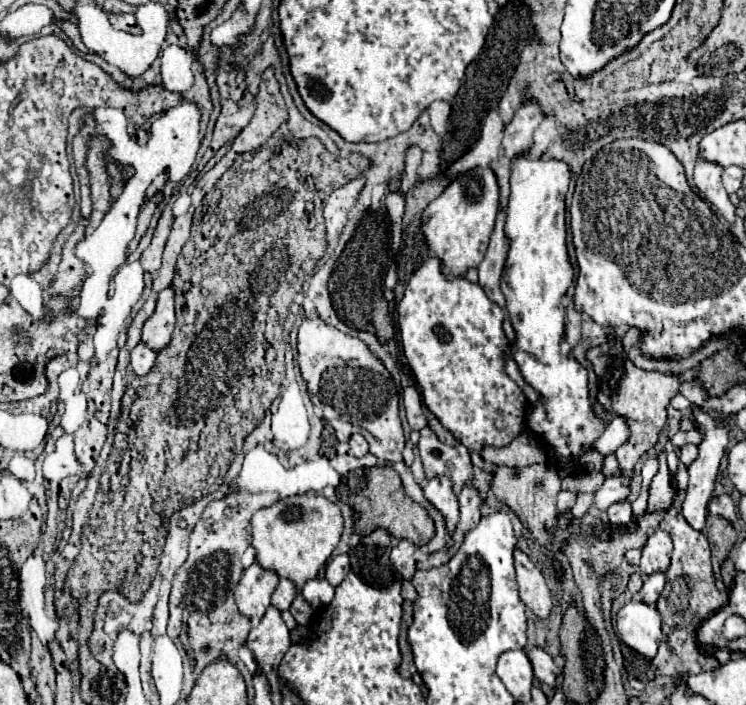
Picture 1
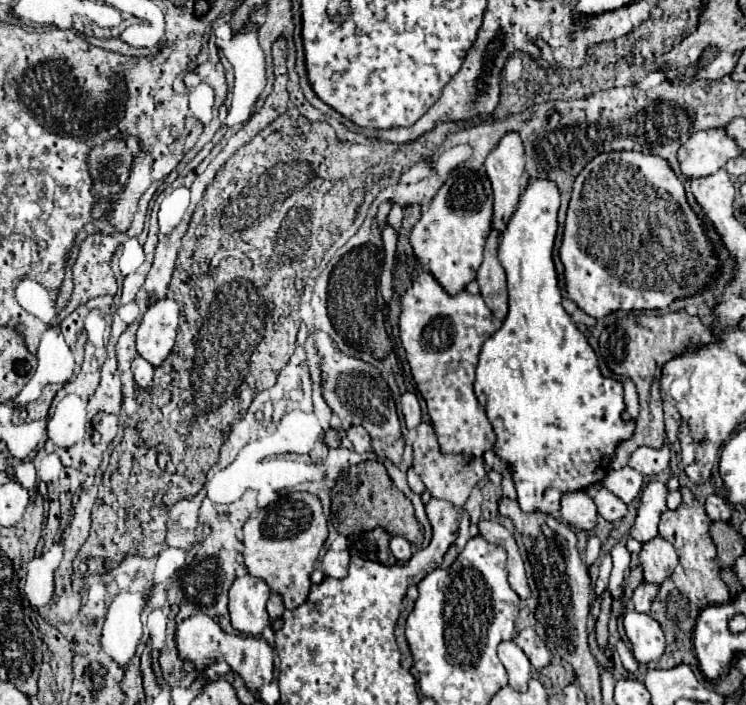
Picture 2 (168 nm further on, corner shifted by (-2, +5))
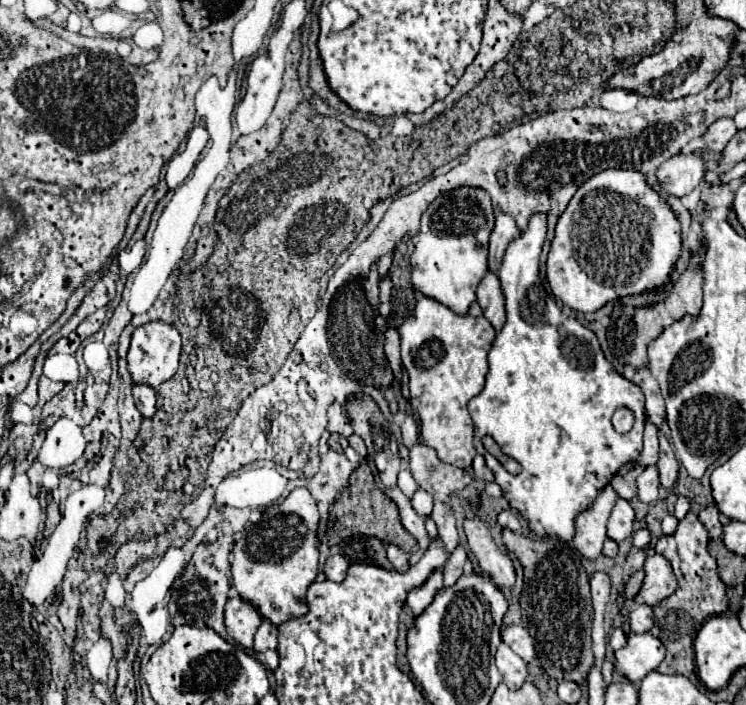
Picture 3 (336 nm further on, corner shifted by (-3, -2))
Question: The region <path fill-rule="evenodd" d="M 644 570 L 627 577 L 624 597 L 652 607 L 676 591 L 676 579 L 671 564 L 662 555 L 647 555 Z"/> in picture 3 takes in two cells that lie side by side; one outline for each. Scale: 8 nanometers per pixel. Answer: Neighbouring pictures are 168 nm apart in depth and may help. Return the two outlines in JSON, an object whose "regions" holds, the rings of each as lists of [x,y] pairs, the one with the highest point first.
{"regions":[[[[647,555],[644,564],[644,581],[634,601],[636,604],[649,605],[652,608],[676,591],[676,579],[671,564],[668,564],[662,555]]],[[[644,570],[635,571],[631,576],[627,577],[627,581],[624,589],[624,597],[630,600],[635,598],[635,595],[639,593],[644,581],[645,572]]]]}

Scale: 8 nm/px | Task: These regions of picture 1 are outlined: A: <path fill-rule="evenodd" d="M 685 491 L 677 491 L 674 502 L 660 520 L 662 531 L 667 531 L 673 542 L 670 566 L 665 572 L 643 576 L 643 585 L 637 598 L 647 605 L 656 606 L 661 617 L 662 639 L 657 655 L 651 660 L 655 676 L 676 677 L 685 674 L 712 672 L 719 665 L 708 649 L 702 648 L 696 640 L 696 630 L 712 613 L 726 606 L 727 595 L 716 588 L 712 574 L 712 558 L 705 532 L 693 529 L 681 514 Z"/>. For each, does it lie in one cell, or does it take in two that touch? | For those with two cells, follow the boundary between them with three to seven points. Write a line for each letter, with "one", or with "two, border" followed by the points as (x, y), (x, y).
A: two, border (664, 572), (663, 588), (654, 603), (655, 605)

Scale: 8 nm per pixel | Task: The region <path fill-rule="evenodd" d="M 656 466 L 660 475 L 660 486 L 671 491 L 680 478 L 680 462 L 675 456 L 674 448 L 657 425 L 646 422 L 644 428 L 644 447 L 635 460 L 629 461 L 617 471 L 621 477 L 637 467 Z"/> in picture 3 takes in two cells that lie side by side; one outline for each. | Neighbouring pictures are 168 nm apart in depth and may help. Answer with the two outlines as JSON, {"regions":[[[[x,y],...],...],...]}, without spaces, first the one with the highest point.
{"regions":[[[[646,422],[644,428],[644,447],[641,453],[639,453],[635,460],[631,460],[619,468],[617,475],[623,477],[637,467],[647,468],[649,466],[656,466],[660,452],[659,434],[660,428],[657,428],[657,425]]],[[[662,432],[659,434],[660,452],[656,463],[660,475],[660,486],[671,491],[680,478],[680,462],[675,456],[674,448]]]]}

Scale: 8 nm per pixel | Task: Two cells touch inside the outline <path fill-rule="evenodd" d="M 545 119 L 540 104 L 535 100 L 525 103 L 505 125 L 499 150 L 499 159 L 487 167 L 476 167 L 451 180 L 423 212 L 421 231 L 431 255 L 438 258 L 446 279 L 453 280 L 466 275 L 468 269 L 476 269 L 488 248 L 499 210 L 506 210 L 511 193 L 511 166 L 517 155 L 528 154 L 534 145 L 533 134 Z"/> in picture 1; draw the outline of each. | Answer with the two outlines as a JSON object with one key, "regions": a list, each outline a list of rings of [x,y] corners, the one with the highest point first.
{"regions":[[[[525,100],[525,103],[513,115],[508,125],[505,125],[499,150],[499,159],[490,163],[490,168],[496,174],[499,186],[499,208],[506,210],[511,193],[511,166],[517,155],[528,154],[534,145],[533,134],[545,119],[540,104],[535,100]]],[[[478,166],[466,174],[459,174],[428,205],[420,218],[421,231],[429,252],[440,261],[446,279],[457,279],[466,275],[468,269],[476,269],[480,265],[499,210],[498,180],[490,166]]]]}

